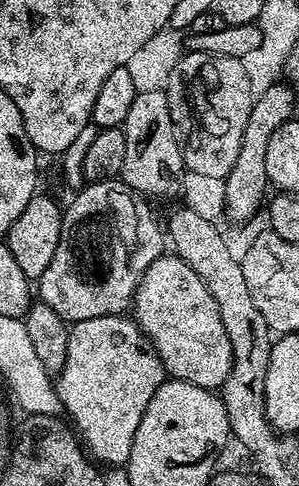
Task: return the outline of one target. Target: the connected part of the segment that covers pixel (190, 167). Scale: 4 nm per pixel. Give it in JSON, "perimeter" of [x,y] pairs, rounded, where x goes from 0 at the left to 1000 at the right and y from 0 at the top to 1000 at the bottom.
{"perimeter":[[[629,107],[612,113],[582,144],[575,144],[548,183],[555,187],[555,204],[562,206],[565,230],[575,237],[579,263],[582,270],[595,274],[595,286],[609,300],[612,344],[625,352],[692,364],[753,368],[763,354],[776,350],[776,342],[786,337],[793,321],[799,321],[803,288],[813,286],[816,261],[839,228],[839,214],[849,210],[856,200],[853,183],[849,179],[843,181],[836,152],[816,134],[823,132],[796,119],[749,117],[742,113],[709,113],[676,107]]]}

